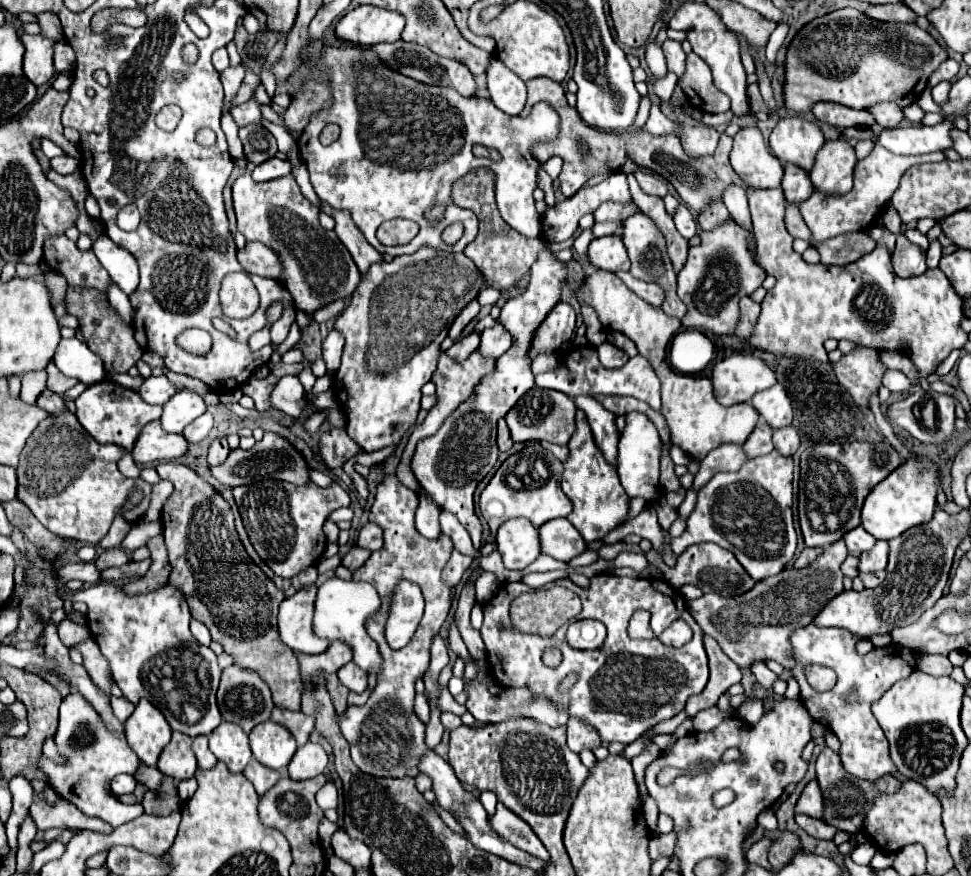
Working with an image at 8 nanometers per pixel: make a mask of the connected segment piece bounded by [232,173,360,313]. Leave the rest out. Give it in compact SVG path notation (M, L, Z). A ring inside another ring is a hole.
M246 173L234 181L232 197L238 231L246 237L246 241L260 241L276 251L282 263L280 283L290 291L296 307L304 313L314 313L320 307L354 293L360 281L360 271L352 255L334 231L322 229L318 221L320 207L312 205L304 197L292 175L256 183L250 173Z

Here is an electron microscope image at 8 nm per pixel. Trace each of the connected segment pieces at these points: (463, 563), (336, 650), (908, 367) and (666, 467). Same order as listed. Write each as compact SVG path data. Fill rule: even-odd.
M452 551L452 557L450 557L448 563L446 563L446 571L442 573L444 583L446 583L450 589L456 587L456 585L460 583L460 579L462 579L464 571L466 571L470 565L472 565L472 557L466 557L466 555L458 553L458 551Z
M330 643L330 647L320 655L302 655L298 653L300 675L304 685L324 685L326 679L336 673L340 667L352 661L352 651L344 643Z
M881 350L878 352L878 356L888 369L902 371L912 381L917 379L918 372L906 354L899 351Z
M662 445L662 459L660 459L660 487L664 491L678 491L680 489L680 481L674 475L674 463L668 455L664 455L664 451L668 451L666 445Z

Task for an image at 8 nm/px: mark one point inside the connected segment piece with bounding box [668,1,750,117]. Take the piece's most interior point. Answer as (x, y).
(710, 39)

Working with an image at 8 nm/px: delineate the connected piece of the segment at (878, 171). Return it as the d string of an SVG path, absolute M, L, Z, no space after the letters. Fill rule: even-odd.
M876 145L866 159L856 163L854 187L850 193L846 193L844 197L830 197L830 195L822 195L822 193L814 191L808 201L800 203L800 213L816 241L826 241L836 235L850 233L850 231L868 231L874 225L876 217L888 205L892 193L898 189L900 177L912 165L934 163L934 161L942 161L942 159L946 159L946 157L940 151L938 153L934 151L930 155L894 155L894 153L886 151L884 147Z

